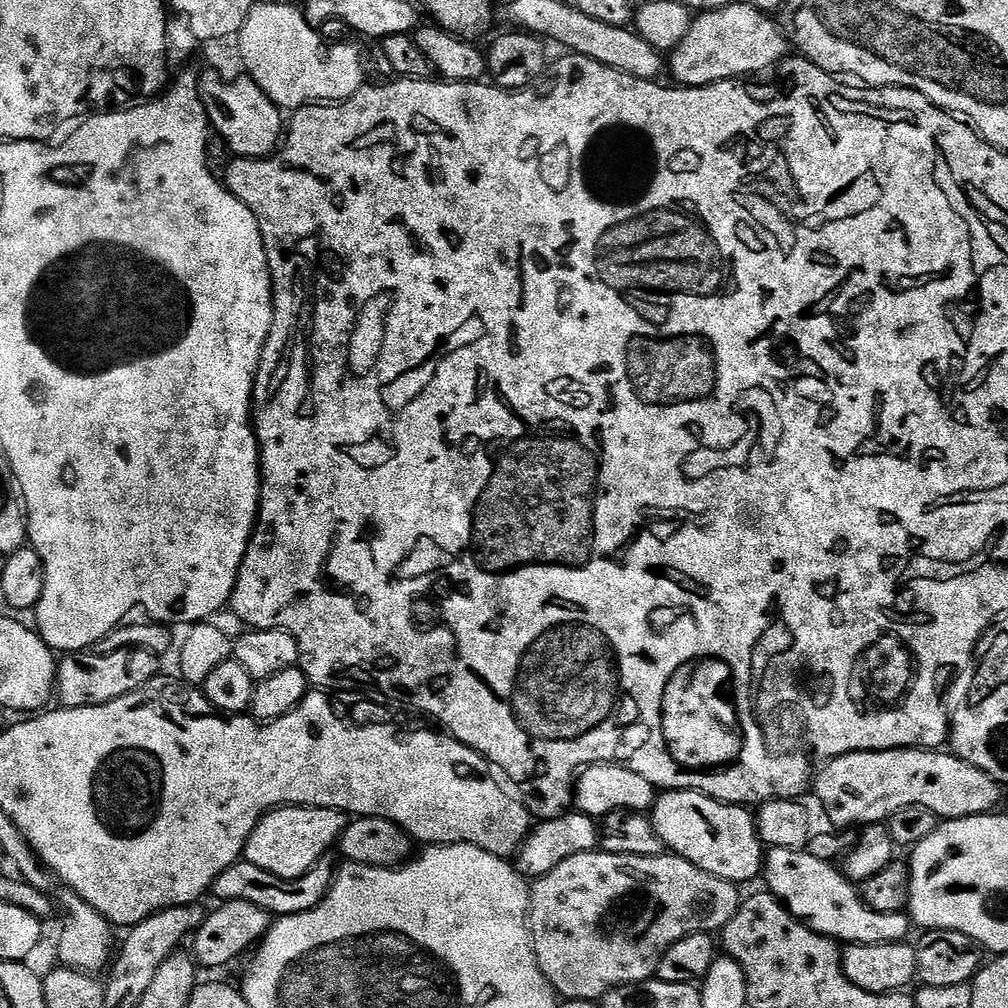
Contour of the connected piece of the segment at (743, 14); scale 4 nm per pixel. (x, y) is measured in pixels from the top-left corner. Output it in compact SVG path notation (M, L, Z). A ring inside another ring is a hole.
M738 2L717 12L701 12L693 19L686 38L677 48L672 49L666 60L666 68L677 85L685 88L701 88L707 84L717 84L723 80L752 78L767 73L789 55L788 37L784 35L779 23L771 15L765 14L750 2Z

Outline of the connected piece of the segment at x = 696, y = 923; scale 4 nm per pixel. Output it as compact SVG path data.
M603 850L587 852L586 854L574 854L574 858L566 858L562 866L554 866L550 874L539 877L531 885L528 898L528 933L532 936L532 952L536 955L538 966L542 974L551 982L557 997L564 1000L594 1000L599 1001L611 988L621 988L623 984L640 984L643 980L653 979L656 968L660 964L662 954L674 942L686 938L691 932L719 933L734 918L734 914L742 903L741 889L728 880L718 878L714 874L706 874L706 870L698 870L690 862L686 862L675 854L663 856L623 856L622 854L610 854Z

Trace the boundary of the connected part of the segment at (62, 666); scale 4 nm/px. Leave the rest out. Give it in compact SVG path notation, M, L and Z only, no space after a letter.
M127 647L116 648L113 652L85 650L61 655L56 666L55 699L60 699L59 703L66 708L102 706L106 702L114 702L126 694L145 688L161 675L161 657L157 653L149 648Z

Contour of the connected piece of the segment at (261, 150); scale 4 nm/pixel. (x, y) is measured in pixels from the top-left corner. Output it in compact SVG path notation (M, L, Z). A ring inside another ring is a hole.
M216 71L206 72L200 76L200 97L211 131L215 135L217 132L236 151L237 157L267 158L273 155L286 128L285 121L280 121L281 109L247 75L236 81L226 81Z

